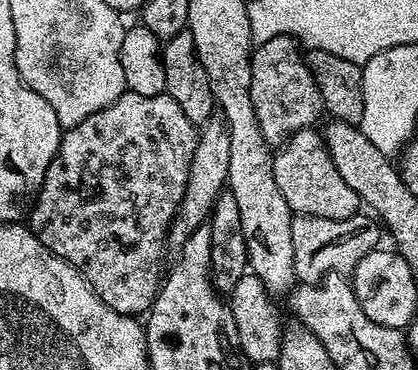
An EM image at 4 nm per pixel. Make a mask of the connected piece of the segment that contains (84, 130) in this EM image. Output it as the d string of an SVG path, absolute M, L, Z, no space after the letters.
M129 91L122 93L120 99L116 99L116 103L88 115L88 119L84 119L84 123L76 123L76 127L63 132L60 147L56 151L52 163L48 163L44 183L38 188L38 196L34 198L32 208L29 210L28 227L34 232L36 239L40 239L40 243L44 243L44 247L48 247L48 251L60 255L60 259L64 259L72 267L76 267L80 271L80 275L84 275L84 279L90 284L92 291L96 291L96 295L100 295L100 299L104 299L104 303L112 311L127 315L142 315L158 298L160 274L163 272L162 252L168 249L170 225L178 213L178 204L184 199L188 171L198 146L199 132L199 126L194 125L192 119L188 119L188 115L184 115L180 103L176 103L176 99L172 99L166 92L160 95L136 95Z

